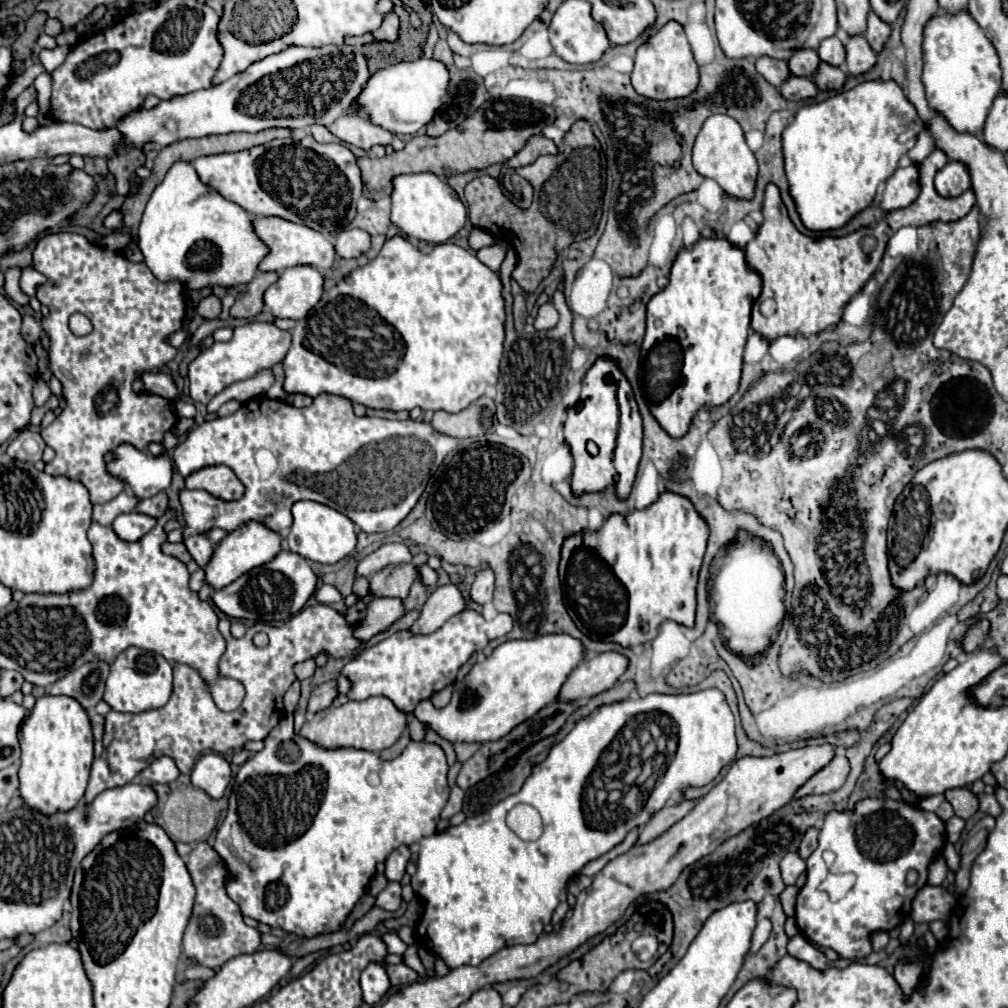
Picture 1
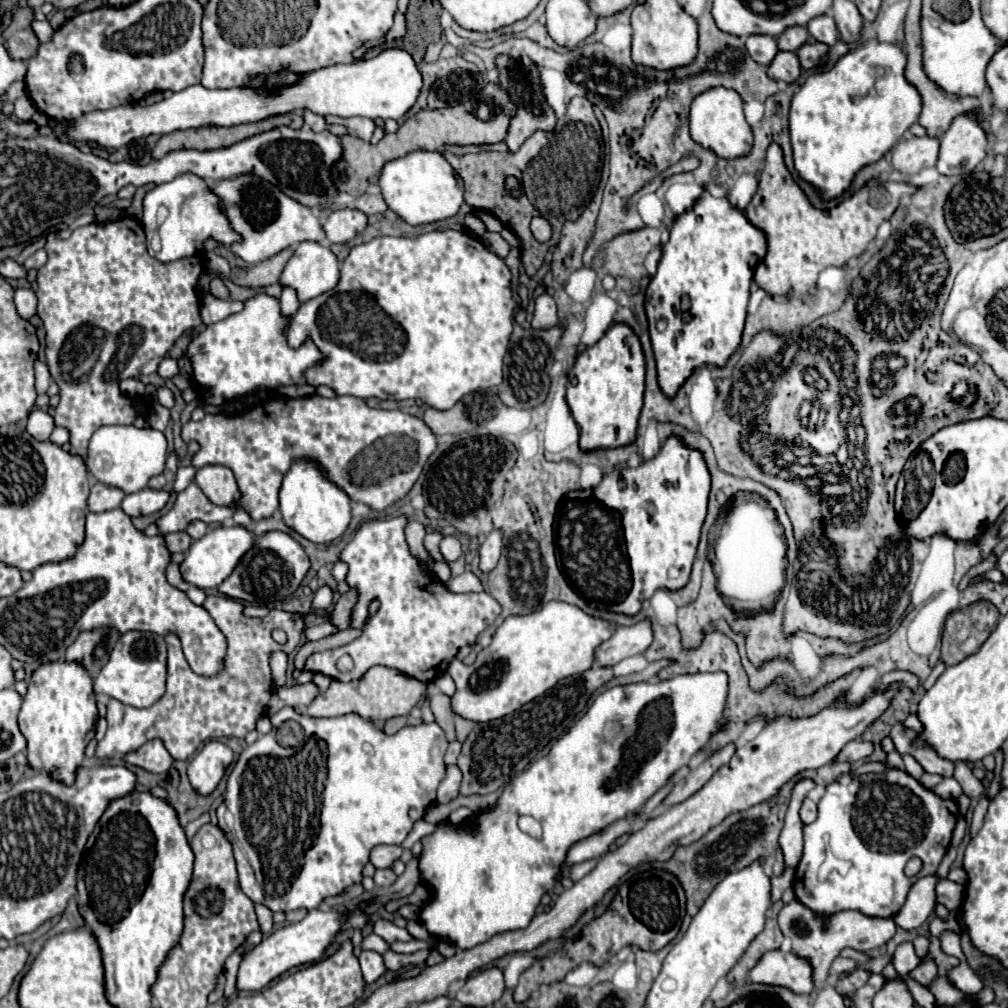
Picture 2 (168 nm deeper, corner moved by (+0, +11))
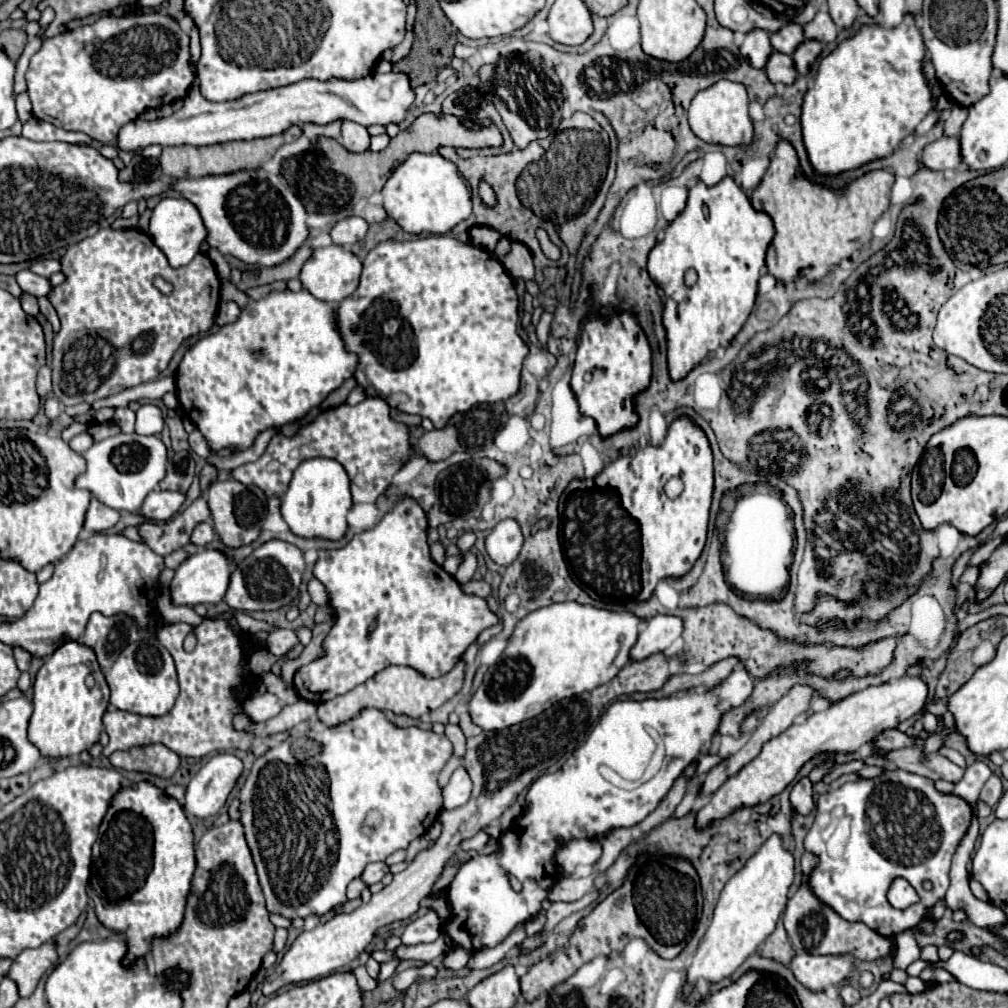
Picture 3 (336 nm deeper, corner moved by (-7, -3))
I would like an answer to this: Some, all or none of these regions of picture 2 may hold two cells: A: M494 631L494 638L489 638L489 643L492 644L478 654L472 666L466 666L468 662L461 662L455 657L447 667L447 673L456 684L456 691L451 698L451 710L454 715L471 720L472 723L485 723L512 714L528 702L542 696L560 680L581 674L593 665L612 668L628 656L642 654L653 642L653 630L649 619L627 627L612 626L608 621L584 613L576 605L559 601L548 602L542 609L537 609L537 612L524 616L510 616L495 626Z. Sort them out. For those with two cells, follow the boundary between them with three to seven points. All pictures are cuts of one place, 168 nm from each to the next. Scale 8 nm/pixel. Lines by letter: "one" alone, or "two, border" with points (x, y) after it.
A: two, border (614, 626), (610, 635), (594, 649), (593, 662), (595, 664)

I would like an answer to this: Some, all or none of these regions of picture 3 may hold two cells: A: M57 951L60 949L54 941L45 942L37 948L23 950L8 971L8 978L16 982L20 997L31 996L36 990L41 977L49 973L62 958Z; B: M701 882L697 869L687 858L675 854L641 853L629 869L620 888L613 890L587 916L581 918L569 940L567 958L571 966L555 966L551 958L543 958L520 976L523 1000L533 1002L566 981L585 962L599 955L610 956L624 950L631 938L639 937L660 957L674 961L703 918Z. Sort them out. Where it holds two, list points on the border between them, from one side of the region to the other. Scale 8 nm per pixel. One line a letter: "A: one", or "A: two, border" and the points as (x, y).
A: one
B: one

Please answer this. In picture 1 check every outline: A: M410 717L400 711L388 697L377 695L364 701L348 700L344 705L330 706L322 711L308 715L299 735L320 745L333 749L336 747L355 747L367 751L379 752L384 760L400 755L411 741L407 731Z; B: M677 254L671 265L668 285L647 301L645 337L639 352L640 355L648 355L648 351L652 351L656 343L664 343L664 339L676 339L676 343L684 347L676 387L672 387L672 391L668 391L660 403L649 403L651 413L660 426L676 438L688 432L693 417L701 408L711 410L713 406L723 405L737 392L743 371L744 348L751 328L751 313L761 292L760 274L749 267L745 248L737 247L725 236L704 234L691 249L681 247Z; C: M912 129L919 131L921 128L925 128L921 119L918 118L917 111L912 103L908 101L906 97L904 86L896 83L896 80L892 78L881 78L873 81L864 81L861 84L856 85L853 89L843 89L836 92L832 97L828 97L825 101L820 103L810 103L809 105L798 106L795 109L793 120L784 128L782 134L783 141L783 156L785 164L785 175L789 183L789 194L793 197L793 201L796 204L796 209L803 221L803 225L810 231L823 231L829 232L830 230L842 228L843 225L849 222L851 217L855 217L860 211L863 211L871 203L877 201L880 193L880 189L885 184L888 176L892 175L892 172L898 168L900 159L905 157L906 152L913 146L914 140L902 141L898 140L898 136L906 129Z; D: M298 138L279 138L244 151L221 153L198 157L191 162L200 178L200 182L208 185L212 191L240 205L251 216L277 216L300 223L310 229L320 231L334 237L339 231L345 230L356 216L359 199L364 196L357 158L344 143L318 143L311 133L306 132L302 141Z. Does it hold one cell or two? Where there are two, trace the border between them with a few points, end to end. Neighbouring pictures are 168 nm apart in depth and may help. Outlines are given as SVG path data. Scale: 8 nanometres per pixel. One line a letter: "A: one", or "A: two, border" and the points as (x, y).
A: two, border (406, 732), (392, 744), (379, 752)
B: one
C: one
D: one

